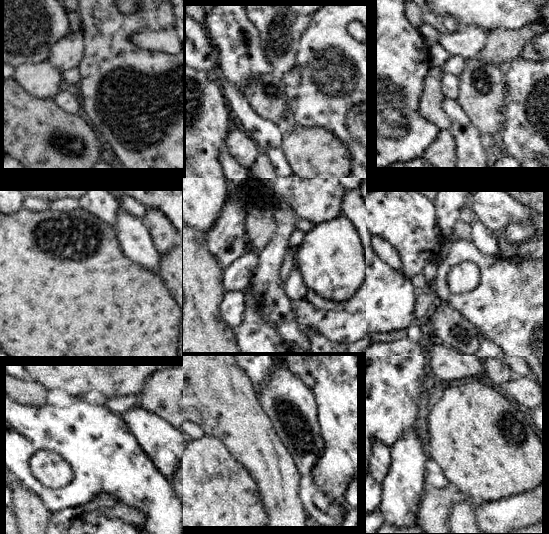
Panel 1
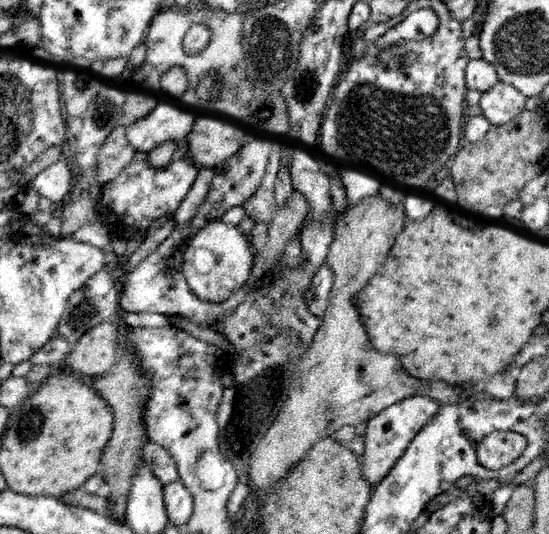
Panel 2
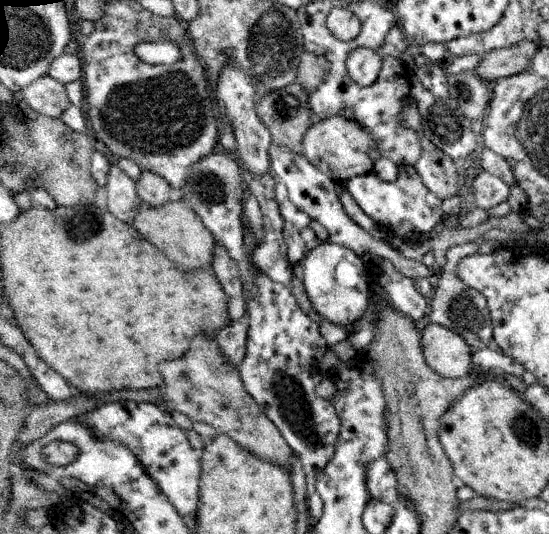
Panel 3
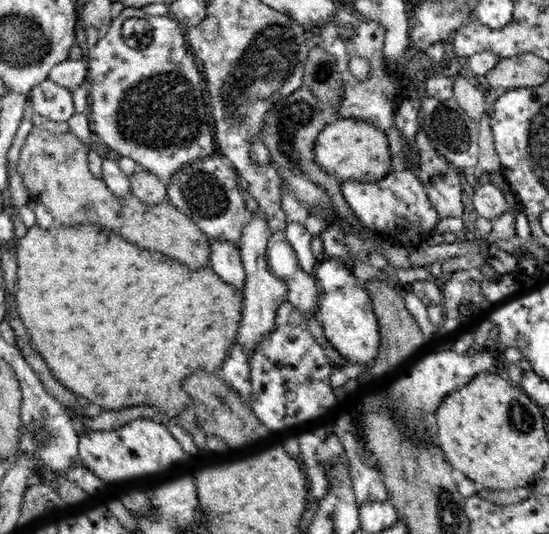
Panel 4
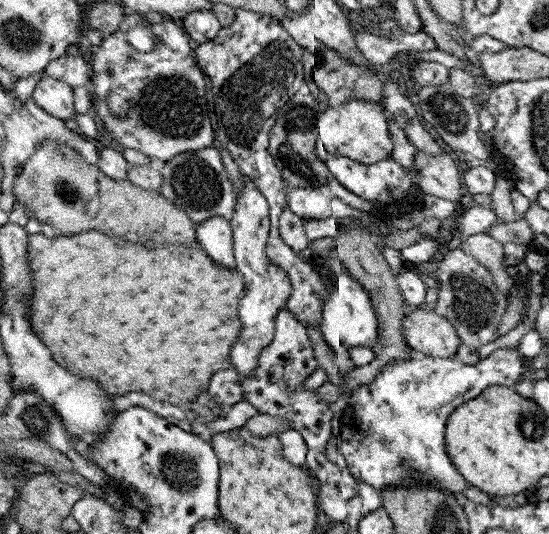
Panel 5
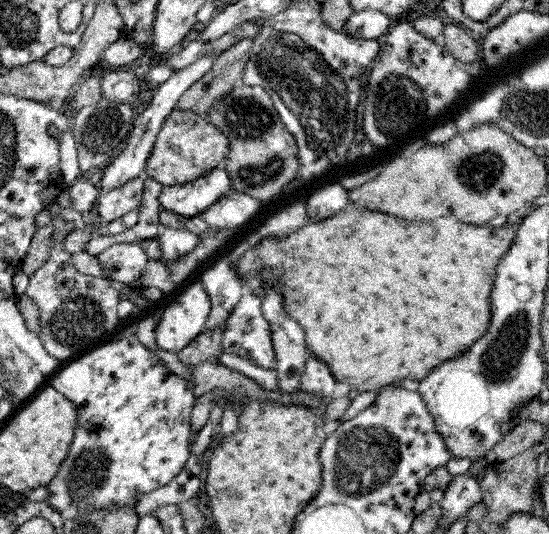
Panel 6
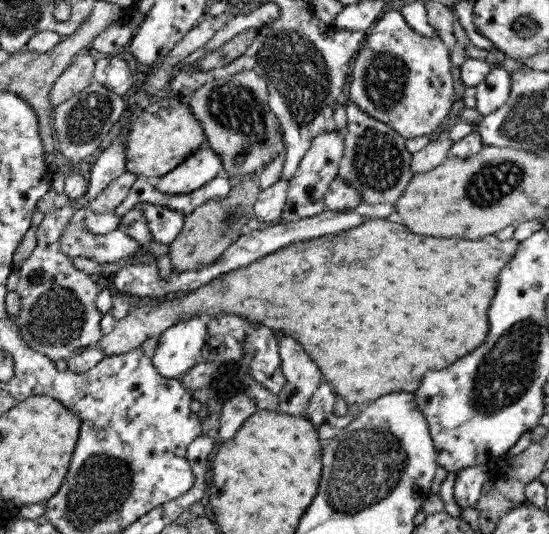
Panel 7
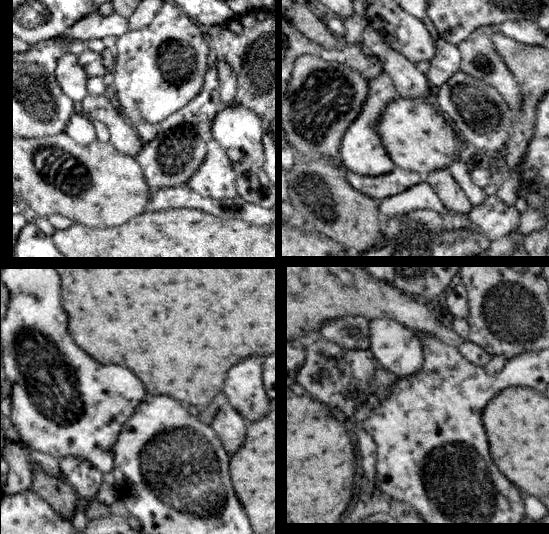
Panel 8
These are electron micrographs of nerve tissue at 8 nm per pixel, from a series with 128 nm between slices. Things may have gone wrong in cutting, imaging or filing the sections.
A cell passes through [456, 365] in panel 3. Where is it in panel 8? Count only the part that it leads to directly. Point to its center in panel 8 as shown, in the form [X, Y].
[178, 304]

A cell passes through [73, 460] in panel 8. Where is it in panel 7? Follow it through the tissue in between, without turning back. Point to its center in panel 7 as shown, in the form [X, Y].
[468, 483]

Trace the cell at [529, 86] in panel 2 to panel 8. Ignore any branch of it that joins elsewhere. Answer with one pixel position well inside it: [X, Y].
[35, 8]

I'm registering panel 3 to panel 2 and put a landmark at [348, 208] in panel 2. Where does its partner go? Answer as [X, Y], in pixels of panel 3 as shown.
[205, 224]

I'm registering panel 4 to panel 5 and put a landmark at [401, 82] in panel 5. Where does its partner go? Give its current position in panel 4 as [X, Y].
[412, 95]

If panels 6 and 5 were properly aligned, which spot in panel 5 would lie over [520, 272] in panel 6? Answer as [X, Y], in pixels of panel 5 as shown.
[21, 286]

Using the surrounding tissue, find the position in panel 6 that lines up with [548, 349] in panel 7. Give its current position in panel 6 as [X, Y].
[541, 339]

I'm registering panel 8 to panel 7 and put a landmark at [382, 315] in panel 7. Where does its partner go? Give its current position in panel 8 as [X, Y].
[167, 316]

